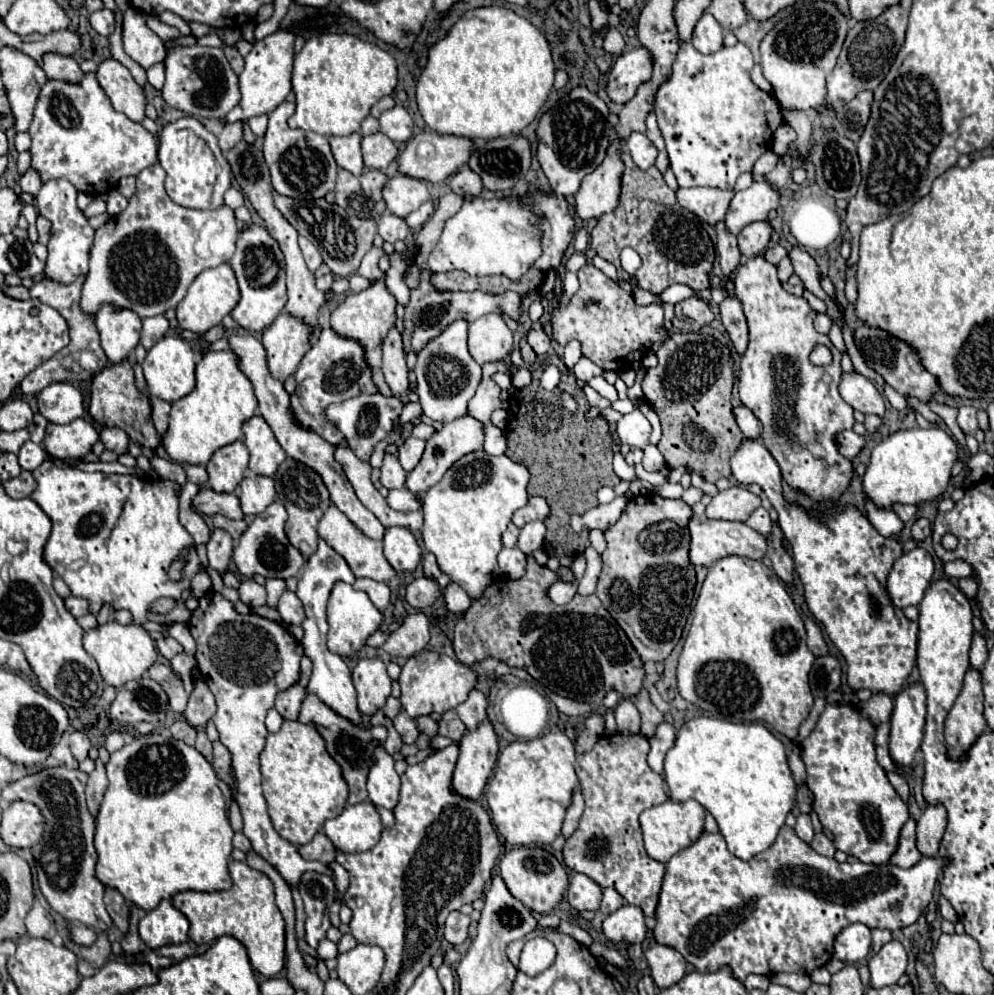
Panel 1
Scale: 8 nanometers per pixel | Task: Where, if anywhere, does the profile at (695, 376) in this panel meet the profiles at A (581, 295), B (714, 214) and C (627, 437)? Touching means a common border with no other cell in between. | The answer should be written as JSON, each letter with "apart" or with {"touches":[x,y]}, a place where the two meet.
{"A":{"touches":[662,342]},"B":"apart","C":{"touches":[642,393]}}

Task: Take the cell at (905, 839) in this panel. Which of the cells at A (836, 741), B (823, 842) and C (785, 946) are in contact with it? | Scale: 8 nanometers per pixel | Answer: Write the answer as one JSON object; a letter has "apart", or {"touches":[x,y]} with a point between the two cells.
{"A":{"touches":[897,841]},"B":"apart","C":{"touches":[905,867]}}

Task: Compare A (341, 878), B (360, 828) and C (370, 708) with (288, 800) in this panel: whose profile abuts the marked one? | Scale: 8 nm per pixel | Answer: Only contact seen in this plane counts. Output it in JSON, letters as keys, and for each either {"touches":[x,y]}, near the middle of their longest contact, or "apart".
{"A":"apart","B":{"touches":[333,817]},"C":"apart"}

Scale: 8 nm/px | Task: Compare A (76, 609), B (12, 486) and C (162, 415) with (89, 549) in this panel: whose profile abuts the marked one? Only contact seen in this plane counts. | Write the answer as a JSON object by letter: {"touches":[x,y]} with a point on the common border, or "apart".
{"A":{"touches":[85,598]},"B":{"touches":[36,483]},"C":"apart"}

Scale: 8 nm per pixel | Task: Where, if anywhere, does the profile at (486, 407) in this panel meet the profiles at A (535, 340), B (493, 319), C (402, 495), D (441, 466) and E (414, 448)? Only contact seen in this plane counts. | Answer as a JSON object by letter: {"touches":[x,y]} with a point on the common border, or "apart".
{"A":"apart","B":{"touches":[494,360]},"C":"apart","D":{"touches":[476,419]},"E":"apart"}

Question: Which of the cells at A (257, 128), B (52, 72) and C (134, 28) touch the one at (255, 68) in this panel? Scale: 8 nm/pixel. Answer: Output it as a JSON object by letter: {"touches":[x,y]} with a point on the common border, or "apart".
{"A":{"touches":[257,115]},"B":"apart","C":"apart"}

